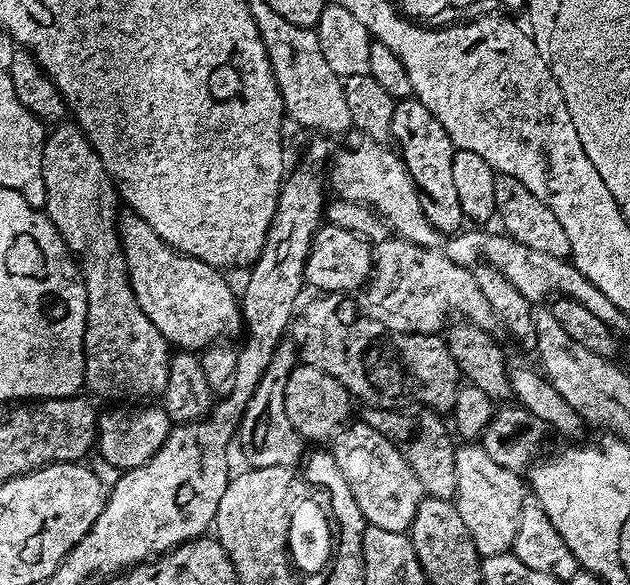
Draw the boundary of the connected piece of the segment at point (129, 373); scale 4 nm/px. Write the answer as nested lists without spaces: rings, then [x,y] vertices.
[[[57,124],[48,131],[43,152],[43,176],[45,177],[45,205],[43,207],[65,245],[75,255],[87,288],[87,320],[85,321],[85,386],[101,394],[118,394],[121,398],[149,400],[152,394],[164,395],[169,379],[170,343],[147,320],[139,308],[137,298],[129,283],[129,269],[125,253],[121,250],[119,233],[119,195],[113,178],[107,172],[103,160],[81,127],[76,124]]]

